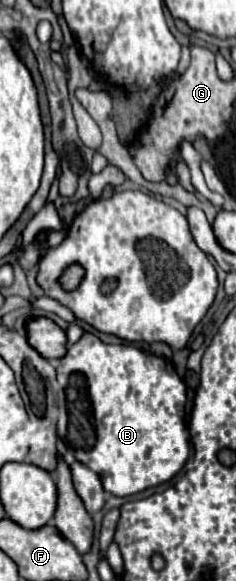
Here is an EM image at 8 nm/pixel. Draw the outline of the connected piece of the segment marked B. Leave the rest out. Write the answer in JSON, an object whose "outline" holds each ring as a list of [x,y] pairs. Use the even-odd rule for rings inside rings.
{"outline":[[[83,333],[83,337],[75,343],[67,347],[67,355],[63,359],[59,359],[57,365],[57,381],[59,381],[59,423],[57,423],[57,431],[61,441],[65,443],[67,451],[81,463],[85,463],[89,469],[93,469],[95,473],[99,473],[105,491],[117,495],[117,497],[129,497],[135,495],[139,491],[145,491],[149,487],[155,487],[159,483],[169,481],[171,477],[175,477],[181,467],[185,465],[187,457],[189,457],[189,433],[187,433],[187,425],[185,425],[185,383],[181,381],[181,377],[171,369],[167,369],[169,361],[163,357],[157,357],[153,353],[143,353],[131,345],[111,345],[111,343],[103,343],[97,335],[93,333]]]}

